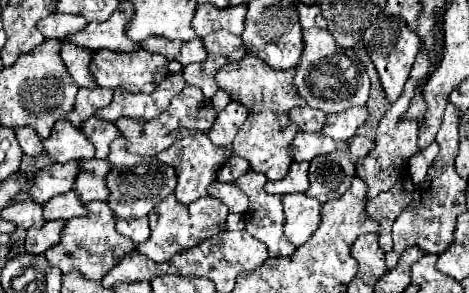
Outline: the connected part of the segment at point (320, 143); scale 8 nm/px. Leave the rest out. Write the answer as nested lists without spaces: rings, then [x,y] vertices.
[[[299,132],[291,144],[293,148],[293,160],[303,162],[303,160],[313,160],[321,154],[329,154],[333,150],[347,150],[349,142],[335,142],[325,134],[305,134]]]

